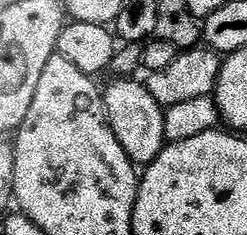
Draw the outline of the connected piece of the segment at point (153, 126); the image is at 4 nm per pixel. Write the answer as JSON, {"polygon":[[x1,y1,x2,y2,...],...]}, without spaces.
{"polygon":[[113,78,109,87,103,88,104,112,108,118,110,129,114,137,118,137,118,145,126,149,126,157,135,163,137,168,143,169,152,163,162,153,168,143,166,137,165,108,150,97,150,89,143,82,135,83,135,78]]}

